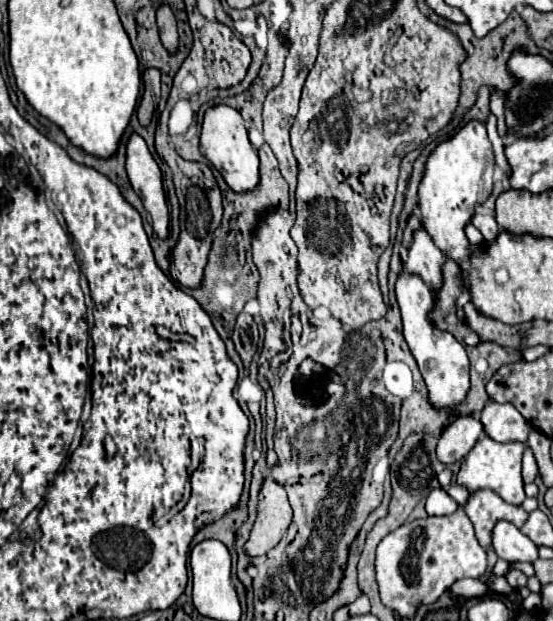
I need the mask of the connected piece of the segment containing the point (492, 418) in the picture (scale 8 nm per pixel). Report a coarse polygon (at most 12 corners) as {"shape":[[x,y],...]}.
{"shape":[[489,401],[481,411],[495,441],[527,443],[531,425],[511,403]]}

